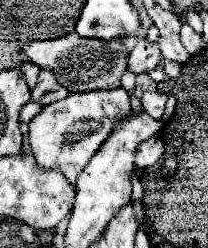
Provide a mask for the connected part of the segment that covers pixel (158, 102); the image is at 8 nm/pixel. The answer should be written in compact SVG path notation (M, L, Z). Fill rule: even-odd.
M146 91L142 95L142 105L144 111L152 117L152 119L160 119L164 113L164 105L166 105L166 93L160 91Z

